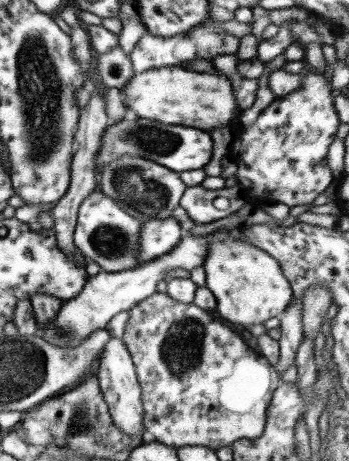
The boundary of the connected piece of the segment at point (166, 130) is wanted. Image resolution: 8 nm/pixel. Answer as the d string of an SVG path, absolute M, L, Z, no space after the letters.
M129 115L117 123L109 124L102 131L95 168L96 172L99 173L97 167L107 167L118 157L128 155L129 157L140 157L154 161L173 172L181 173L182 171L201 169L207 165L213 150L213 138L210 132L182 125L165 125L157 120Z

